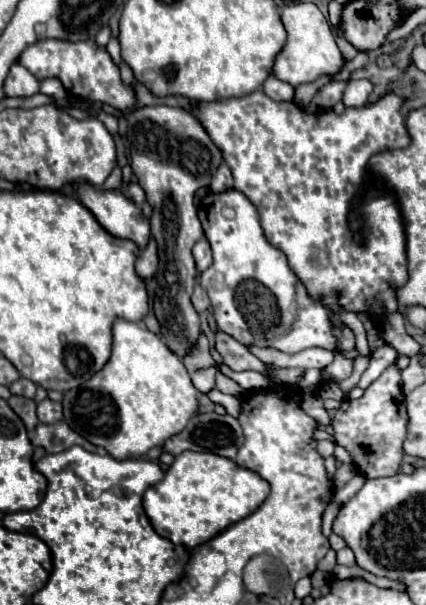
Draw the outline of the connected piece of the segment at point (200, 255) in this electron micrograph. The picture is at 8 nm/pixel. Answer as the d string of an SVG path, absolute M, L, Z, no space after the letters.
M202 238L202 240L198 240L198 242L194 244L192 254L194 254L194 260L196 260L196 268L198 268L200 272L206 270L206 268L212 264L212 250L210 250L206 238Z

